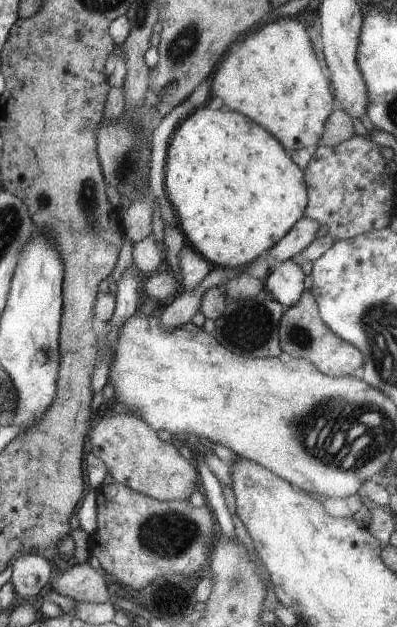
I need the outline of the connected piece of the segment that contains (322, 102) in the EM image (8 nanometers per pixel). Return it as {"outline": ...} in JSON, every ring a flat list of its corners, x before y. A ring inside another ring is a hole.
{"outline":[[293,16,279,18,242,36,218,66,211,90,212,96,219,96,226,108,248,116,269,134,276,135,291,154,299,149,317,148,324,126,335,110,334,94,313,52,309,34]]}

